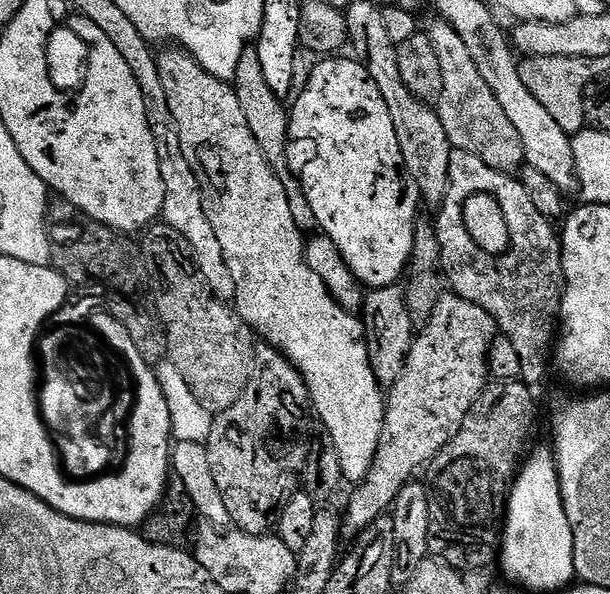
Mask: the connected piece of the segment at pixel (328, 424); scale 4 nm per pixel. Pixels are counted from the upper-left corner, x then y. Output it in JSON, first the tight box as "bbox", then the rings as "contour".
{"bbox":[156,46,386,486],"contour":[[[170,46],[167,52],[159,51],[156,59],[158,61],[158,73],[160,74],[160,83],[164,86],[164,98],[168,98],[168,110],[172,110],[172,118],[176,118],[176,130],[180,134],[180,146],[184,158],[190,164],[190,169],[198,176],[199,181],[207,189],[214,191],[206,196],[204,210],[208,214],[208,222],[212,222],[212,230],[216,233],[216,242],[220,242],[220,250],[224,250],[224,262],[228,270],[232,270],[232,282],[236,282],[236,294],[232,304],[236,309],[238,316],[254,332],[255,337],[261,338],[271,348],[281,352],[283,357],[290,360],[290,368],[299,372],[304,378],[304,382],[310,391],[310,402],[312,412],[315,417],[322,419],[322,424],[326,427],[329,443],[336,446],[336,454],[340,454],[340,470],[342,479],[347,485],[357,486],[366,479],[366,475],[372,470],[372,462],[376,458],[376,450],[380,446],[380,434],[384,430],[384,418],[386,417],[386,396],[384,395],[383,385],[379,384],[376,374],[372,374],[372,362],[368,354],[366,345],[366,325],[355,313],[345,312],[336,302],[336,298],[320,282],[316,274],[306,264],[306,247],[304,245],[304,233],[296,226],[292,218],[292,206],[288,206],[288,188],[282,179],[276,175],[270,168],[270,164],[264,158],[264,150],[256,143],[256,138],[252,138],[252,130],[248,130],[248,118],[244,118],[244,110],[240,110],[240,98],[236,98],[233,83],[216,78],[202,69],[202,64],[191,56],[185,48]]]}

